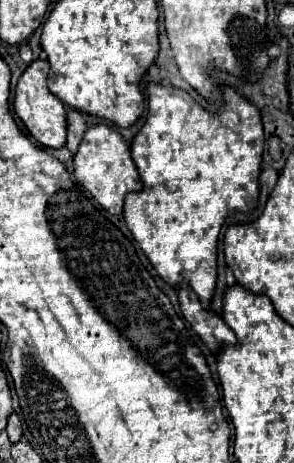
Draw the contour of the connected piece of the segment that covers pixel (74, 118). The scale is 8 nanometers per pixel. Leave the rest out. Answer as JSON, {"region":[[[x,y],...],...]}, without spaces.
{"region":[[[69,109],[69,111],[67,111],[67,149],[69,149],[73,155],[77,153],[79,141],[83,139],[83,133],[85,133],[85,131],[87,131],[87,125],[85,125],[85,119],[81,117],[81,113]]]}

